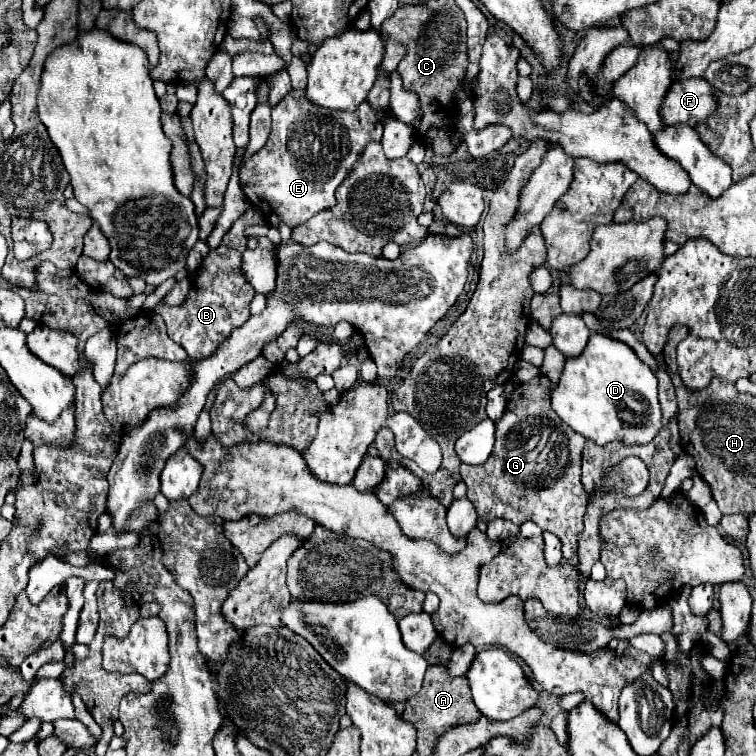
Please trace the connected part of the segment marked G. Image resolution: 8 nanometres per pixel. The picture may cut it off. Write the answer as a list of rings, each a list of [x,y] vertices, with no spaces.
[[[538,375],[536,379],[528,383],[520,383],[514,389],[504,415],[496,421],[496,443],[494,443],[492,455],[482,465],[476,465],[476,467],[462,465],[460,477],[464,479],[468,487],[466,497],[474,503],[480,519],[488,523],[496,517],[502,517],[502,519],[512,521],[514,525],[522,525],[524,521],[534,521],[540,529],[558,535],[558,539],[562,541],[562,555],[564,559],[570,559],[576,555],[578,535],[584,529],[582,515],[588,503],[588,495],[582,491],[582,483],[580,483],[580,461],[582,461],[582,449],[584,449],[586,439],[578,435],[576,431],[572,431],[552,411],[548,385],[550,385],[548,377]]]

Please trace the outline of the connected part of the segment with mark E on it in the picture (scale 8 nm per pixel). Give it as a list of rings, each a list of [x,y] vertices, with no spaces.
[[[290,91],[272,107],[272,131],[262,149],[240,165],[240,189],[258,207],[268,225],[302,225],[322,209],[336,205],[336,187],[348,177],[362,147],[382,139],[382,123],[376,111],[362,103],[358,111],[326,111],[306,103],[304,91]]]

